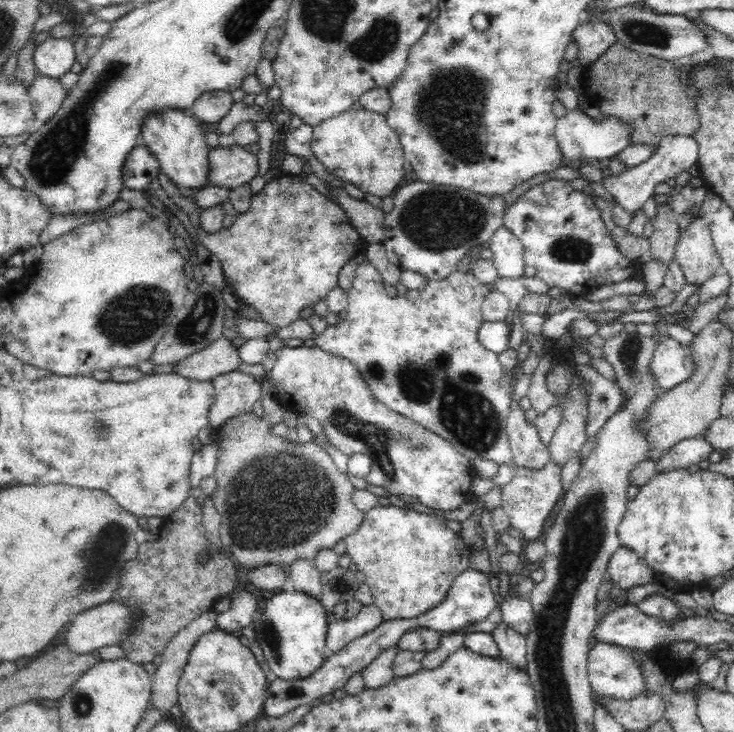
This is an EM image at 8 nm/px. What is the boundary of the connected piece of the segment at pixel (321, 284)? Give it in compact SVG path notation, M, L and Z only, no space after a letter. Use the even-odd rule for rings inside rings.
M158 168L158 180L160 180L162 188L166 190L166 194L180 208L184 208L188 212L190 222L194 224L194 228L200 236L200 242L212 254L216 254L218 260L222 262L224 280L226 280L228 288L232 290L232 294L238 298L238 302L242 306L250 306L252 310L256 310L260 320L272 326L270 334L264 336L268 342L282 328L300 320L302 310L316 306L320 300L326 300L326 296L334 288L338 288L338 278L340 278L342 266L348 264L352 258L356 258L358 254L362 254L366 250L366 240L350 224L350 218L346 216L346 210L342 210L342 206L338 202L334 202L332 198L326 198L316 188L312 188L304 178L300 178L296 174L282 174L274 180L270 180L270 182L266 182L266 186L256 196L252 194L250 210L244 212L244 214L238 214L234 224L224 228L218 234L204 234L200 230L200 224L198 224L200 222L200 210L194 204L194 194L192 192L180 190L162 168Z

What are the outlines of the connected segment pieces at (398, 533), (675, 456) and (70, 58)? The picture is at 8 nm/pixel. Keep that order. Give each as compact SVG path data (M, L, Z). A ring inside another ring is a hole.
M374 506L364 514L362 526L346 536L346 548L352 562L366 574L366 584L374 594L374 604L382 612L384 622L392 620L414 620L442 604L458 578L458 574L470 568L472 548L468 548L460 534L448 528L448 520L438 514L422 514L396 506Z
M694 436L690 440L678 442L674 448L664 452L662 458L656 460L656 474L670 474L672 470L688 470L694 464L700 464L712 454L712 446L704 440L704 436Z
M46 38L38 48L34 48L32 54L36 76L40 78L56 78L60 80L68 72L72 72L72 66L76 62L74 54L74 42L70 40L54 40Z

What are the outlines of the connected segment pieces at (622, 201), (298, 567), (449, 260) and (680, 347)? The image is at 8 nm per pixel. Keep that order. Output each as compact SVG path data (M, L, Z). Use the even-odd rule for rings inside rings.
M674 136L674 138L664 138L662 144L656 148L656 152L642 164L628 168L624 174L620 176L612 176L612 174L604 174L602 178L602 186L616 198L618 206L624 208L630 216L634 216L634 212L638 208L642 208L650 198L656 198L654 188L662 182L670 182L674 184L674 180L678 178L678 174L688 172L692 166L698 164L698 146L694 142L694 138L684 138L684 136Z
M298 558L288 566L288 586L310 594L314 598L322 598L322 572L316 568L314 560Z
M412 182L394 190L394 208L384 216L384 238L388 260L404 270L420 272L428 280L442 280L456 272L458 260L470 248L490 242L494 232L504 226L504 196L484 196L456 186Z
M668 334L660 338L650 364L650 372L666 392L692 378L694 370L696 360L692 354L692 346L676 342Z

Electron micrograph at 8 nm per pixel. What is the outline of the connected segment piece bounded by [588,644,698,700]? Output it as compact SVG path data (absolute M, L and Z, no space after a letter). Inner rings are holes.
M596 644L596 648L590 652L588 656L588 678L590 678L590 686L592 686L592 698L600 700L600 698L614 698L614 700L634 700L638 698L646 688L646 678L644 678L644 670L642 670L642 656L650 656L654 658L662 668L668 670L668 674L676 680L678 676L686 674L686 672L698 672L696 666L692 666L690 658L686 662L678 660L672 652L670 646L674 644L660 644L650 652L642 652L642 650L634 650L634 648L622 648L622 646L610 646L610 644Z

